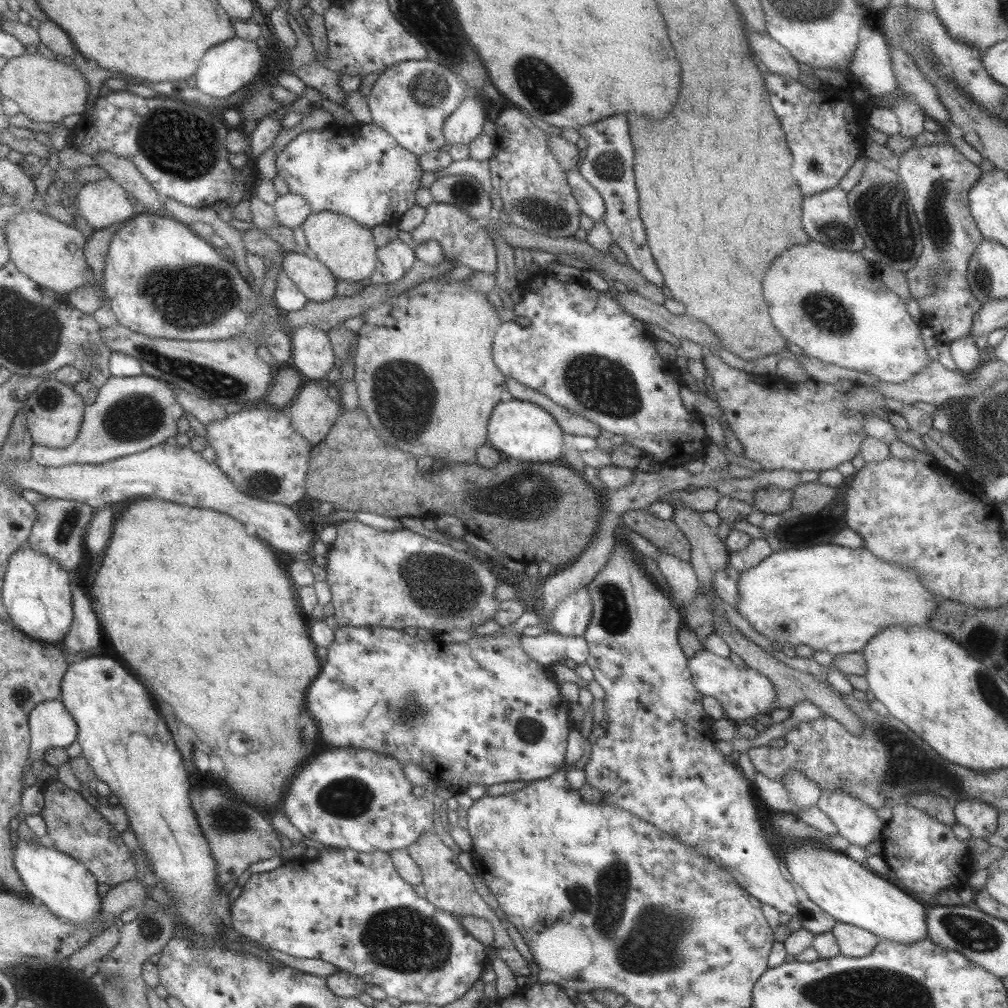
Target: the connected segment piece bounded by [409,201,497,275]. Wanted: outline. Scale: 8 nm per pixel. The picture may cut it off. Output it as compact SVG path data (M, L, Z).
M433 201L424 208L425 216L422 222L410 230L414 245L417 246L427 240L435 240L443 251L444 259L455 259L457 263L466 266L472 271L495 274L497 258L492 238L482 227L482 221L471 218L458 206Z

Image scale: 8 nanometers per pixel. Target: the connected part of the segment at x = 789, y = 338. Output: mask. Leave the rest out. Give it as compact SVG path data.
M810 239L805 243L805 246L791 246L791 248L787 248L785 254L779 254L771 262L771 266L767 268L767 272L763 276L763 297L768 306L768 314L773 327L775 327L786 342L798 346L803 355L811 356L821 362L834 364L844 369L851 369L857 373L871 373L877 376L880 381L890 382L889 384L899 384L898 382L906 381L914 374L920 373L923 368L930 365L931 360L927 358L926 349L923 347L923 342L921 341L921 325L913 322L911 316L905 310L905 305L893 292L884 287L883 282L879 280L879 276L872 276L869 266L871 266L871 263L862 258L860 252L837 251L831 247L822 245L819 241Z

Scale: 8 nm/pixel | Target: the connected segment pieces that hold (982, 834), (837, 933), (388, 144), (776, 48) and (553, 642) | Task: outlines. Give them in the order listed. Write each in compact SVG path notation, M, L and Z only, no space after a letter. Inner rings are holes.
M959 798L952 806L952 810L956 822L966 826L972 838L985 840L995 830L999 811L987 806L985 802Z
M839 921L833 925L831 933L835 937L840 953L844 957L851 958L859 958L869 954L880 939L868 930Z
M372 122L357 124L356 130L343 130L343 136L333 130L309 129L287 141L275 158L276 174L287 183L288 192L303 197L311 213L331 211L352 218L361 226L395 223L415 204L415 192L419 188L422 168L416 154L405 150L382 128Z
M749 32L749 46L753 54L765 64L765 70L778 74L779 76L790 77L797 84L797 76L802 65L790 56L790 53L778 42L775 42L769 35L757 36Z
M554 630L543 631L537 636L522 636L520 647L529 658L543 666L563 660L581 664L588 657L588 646L582 636L565 636Z

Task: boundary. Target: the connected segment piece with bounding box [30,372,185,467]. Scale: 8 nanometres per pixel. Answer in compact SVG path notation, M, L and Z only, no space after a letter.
M141 373L131 377L110 376L98 389L95 401L84 406L83 418L75 440L65 448L47 448L33 443L30 458L37 464L58 467L70 464L101 463L141 452L177 434L176 422L185 415L165 381Z

